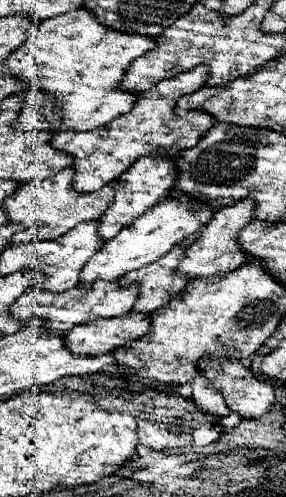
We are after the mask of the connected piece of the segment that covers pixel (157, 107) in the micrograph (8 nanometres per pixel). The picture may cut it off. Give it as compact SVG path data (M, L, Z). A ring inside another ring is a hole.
M201 64L193 70L162 80L150 91L138 94L133 110L115 118L111 124L89 132L55 132L51 140L53 148L65 150L75 156L75 190L95 192L103 188L107 182L117 180L123 172L127 172L127 168L135 164L139 156L159 152L175 158L183 150L195 146L211 128L211 124L215 124L215 118L211 114L207 116L205 110L191 110L185 116L177 116L175 106L179 96L185 96L204 86L207 76L207 67ZM163 96L173 100L167 100Z

